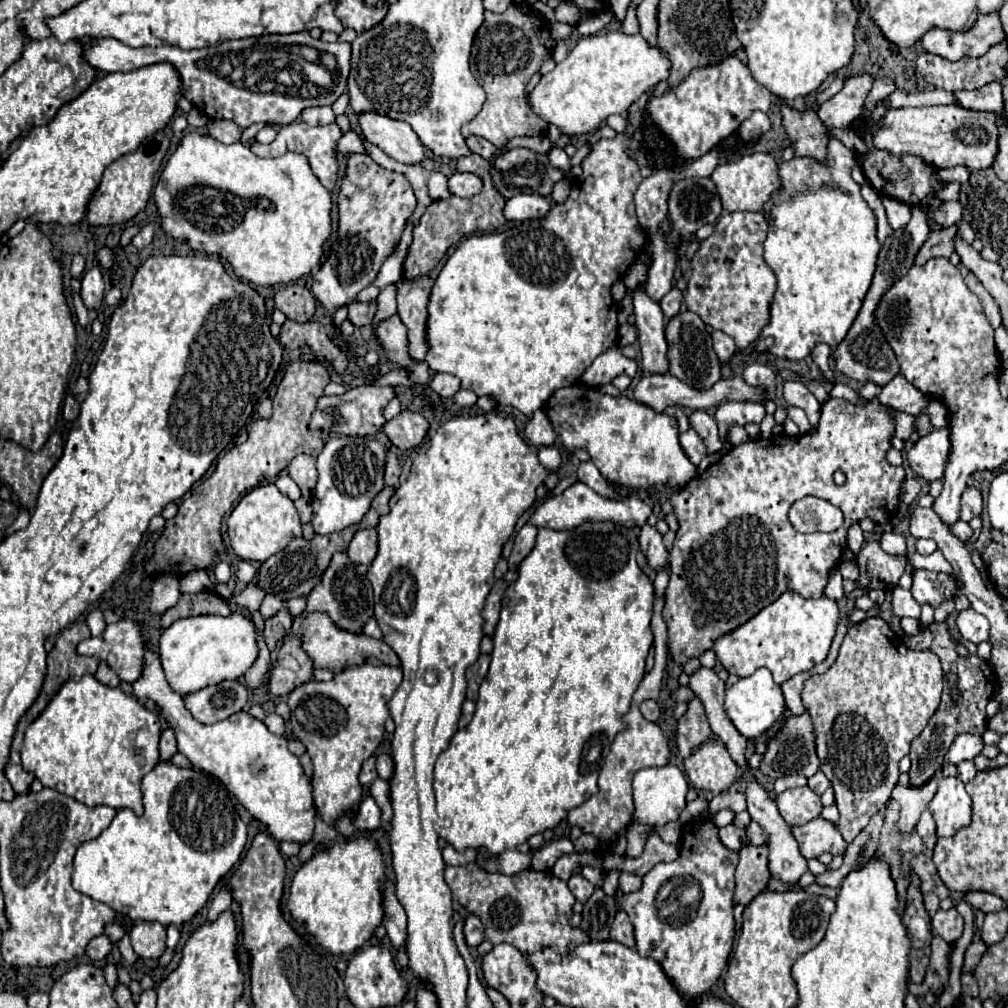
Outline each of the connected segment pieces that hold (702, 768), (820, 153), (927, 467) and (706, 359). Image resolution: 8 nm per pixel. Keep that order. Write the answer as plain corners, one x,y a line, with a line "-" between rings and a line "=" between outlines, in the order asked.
709,739
685,759
685,773
699,791
719,795
737,781
739,767
719,739
=
783,105
781,113
783,125
787,129
797,157
813,157
819,163
824,162
829,137
825,135
825,125
819,121
819,117
813,111
799,113
789,105
=
935,429
907,449
907,463
919,477
931,483
935,479
943,479
947,453
949,453
949,431
=
691,311
679,313
673,319
669,319
665,327
665,337
667,337
667,359
669,359
669,375
677,377
679,381
687,381
687,385
695,385
695,389
711,389
715,381
721,379
719,371
719,357
713,351
711,345
711,335
705,329
705,323

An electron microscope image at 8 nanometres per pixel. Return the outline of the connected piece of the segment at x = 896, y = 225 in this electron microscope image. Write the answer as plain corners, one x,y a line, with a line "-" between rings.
883,197
883,207
887,211
887,219
893,229
901,229
909,223
909,207
905,203
901,203
897,199

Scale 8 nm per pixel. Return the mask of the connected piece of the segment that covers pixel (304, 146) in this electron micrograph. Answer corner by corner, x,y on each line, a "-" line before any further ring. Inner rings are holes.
293,121
289,125
283,125
277,133
277,139
269,145
261,145
261,143
253,143
251,151
259,157
281,157
289,151
299,151
303,155
309,157
309,163
313,167
313,173
319,177
319,181
333,191
337,181
339,181
339,163
337,163
337,141
343,137
343,131
339,129
337,123
325,125
325,127
311,127
305,121

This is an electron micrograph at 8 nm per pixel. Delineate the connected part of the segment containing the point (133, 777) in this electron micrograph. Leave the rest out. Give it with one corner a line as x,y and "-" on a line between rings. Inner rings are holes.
83,675
79,681
71,679
63,683
55,697
49,701
47,709
27,727
21,749
21,765
23,769
27,769
27,773
33,773
45,787
51,787
87,807
129,807
137,815
141,815
141,779
159,761
159,735
161,725
155,713
147,711
137,699
125,695
121,689
107,687
93,675

